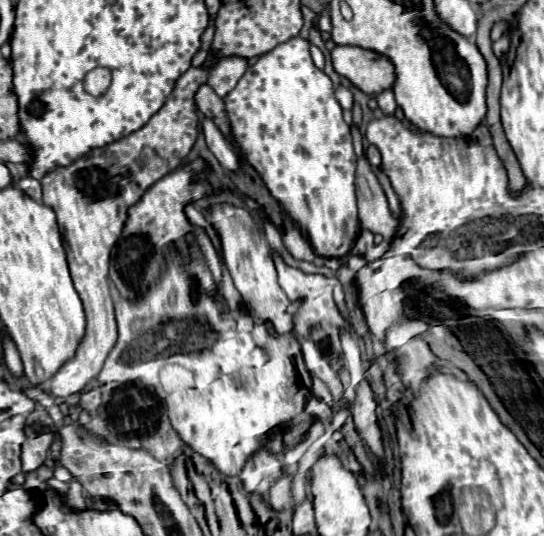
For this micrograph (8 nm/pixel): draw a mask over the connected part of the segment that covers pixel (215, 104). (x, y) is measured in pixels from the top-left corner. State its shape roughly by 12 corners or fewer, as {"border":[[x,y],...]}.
{"border":[[208,84],[196,90],[198,110],[214,118],[226,138],[230,124],[224,102]]}

